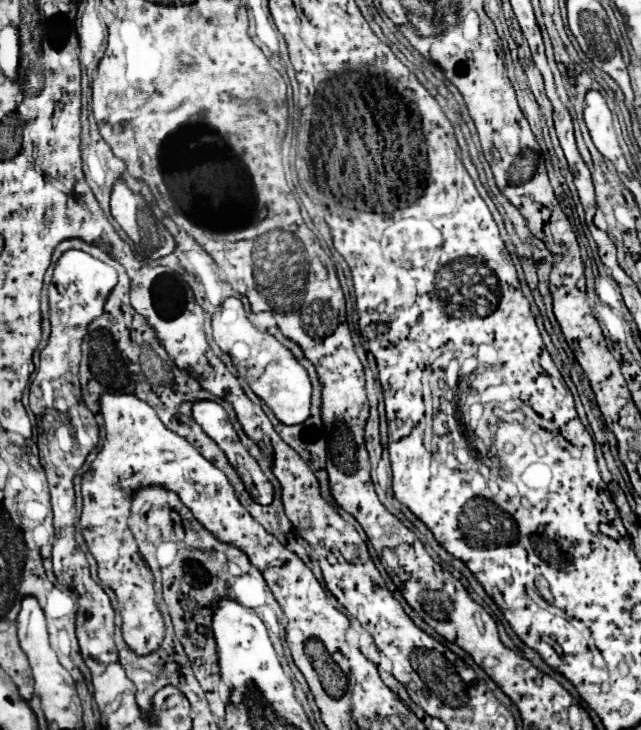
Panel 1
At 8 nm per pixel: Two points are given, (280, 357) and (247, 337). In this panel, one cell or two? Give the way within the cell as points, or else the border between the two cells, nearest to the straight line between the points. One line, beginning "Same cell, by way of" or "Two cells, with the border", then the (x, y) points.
Same cell, by way of (265, 346)

